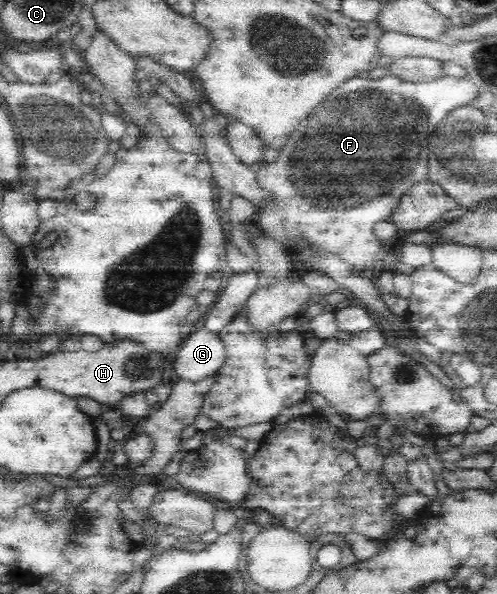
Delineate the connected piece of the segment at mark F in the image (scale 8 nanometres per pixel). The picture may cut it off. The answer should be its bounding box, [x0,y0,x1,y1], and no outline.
[256,74,479,274]

